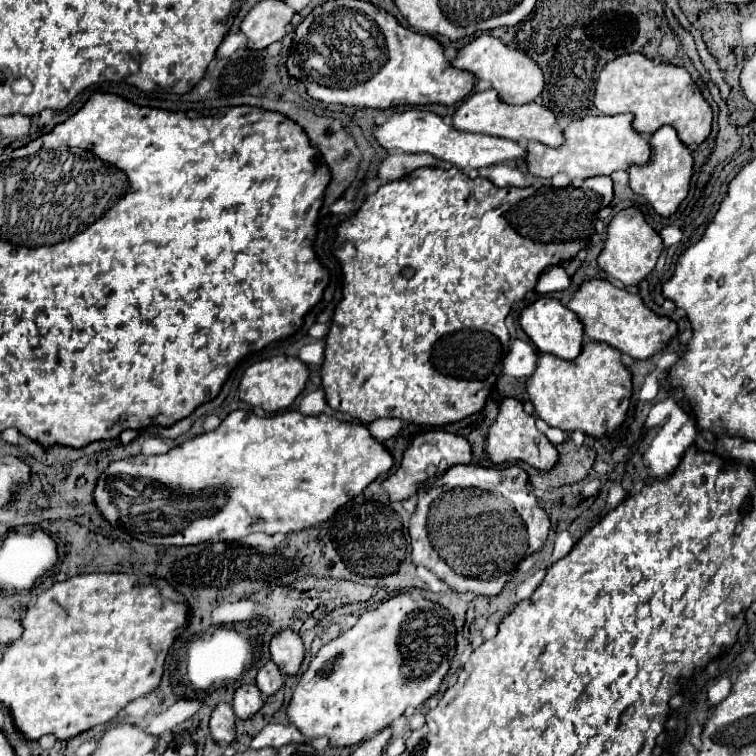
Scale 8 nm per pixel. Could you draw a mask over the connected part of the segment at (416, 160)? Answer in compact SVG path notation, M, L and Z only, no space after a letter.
M390 154L380 164L378 176L382 180L400 180L408 176L412 170L426 168L426 166L440 166L440 160L428 154Z

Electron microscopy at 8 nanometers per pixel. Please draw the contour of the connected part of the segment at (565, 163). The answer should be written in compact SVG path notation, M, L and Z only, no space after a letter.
M632 114L616 116L586 116L574 120L564 130L566 144L560 148L544 146L542 142L528 144L528 166L532 176L552 178L558 172L566 172L570 178L586 180L590 176L610 176L616 170L628 170L634 164L644 164L650 158L648 140L644 140L636 130L632 130Z

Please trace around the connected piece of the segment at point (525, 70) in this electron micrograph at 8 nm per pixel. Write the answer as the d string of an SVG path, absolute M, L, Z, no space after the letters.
M482 34L470 44L466 44L462 50L458 50L458 56L454 58L454 66L460 70L472 72L478 80L488 80L494 90L498 90L500 100L506 104L530 104L544 92L544 74L532 58L522 54L520 50L514 50L500 40Z

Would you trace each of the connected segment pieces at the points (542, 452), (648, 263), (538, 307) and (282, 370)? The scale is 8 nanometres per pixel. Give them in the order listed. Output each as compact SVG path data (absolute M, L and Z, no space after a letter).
M506 398L500 404L500 412L496 422L488 430L488 442L486 442L488 456L494 464L510 464L510 462L526 462L538 470L552 470L558 464L558 450L552 446L548 438L544 438L542 432L538 432L534 424L534 416L524 412L524 406L516 398Z
M628 208L618 212L612 218L608 226L608 238L606 238L604 250L598 256L598 266L604 272L608 272L610 278L616 278L624 286L640 284L654 270L662 250L664 250L664 244L660 234L654 232L654 228L644 220L644 216L636 208Z
M554 298L536 300L534 304L530 304L528 308L522 310L520 324L522 324L522 330L536 344L538 352L554 354L564 360L572 360L572 358L580 356L582 342L584 342L584 324L572 310L568 310L564 304L560 304L560 300L554 300Z
M274 356L274 358L254 362L252 366L246 368L246 372L240 380L240 388L238 388L240 390L240 400L244 400L252 406L260 406L264 412L286 410L286 408L292 406L296 396L306 388L308 376L310 376L310 370L300 358Z

